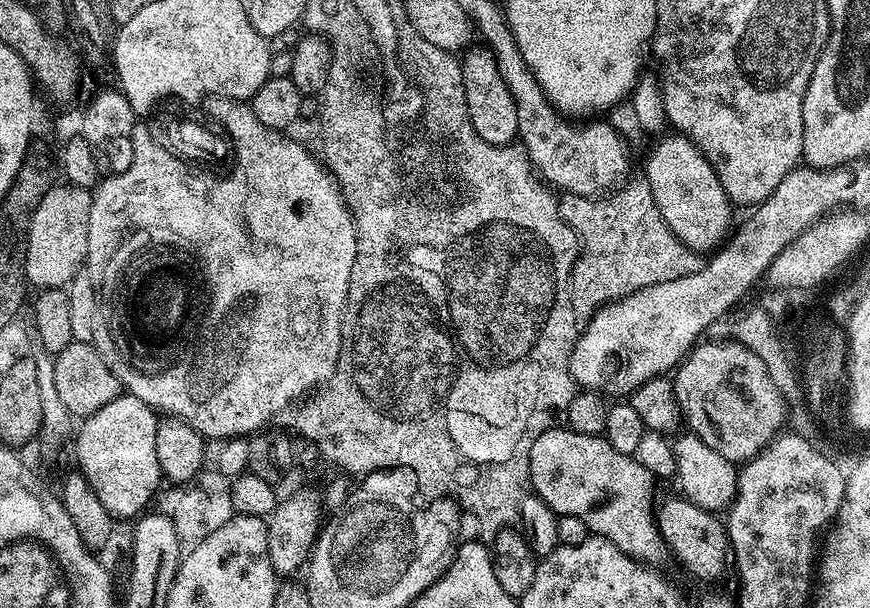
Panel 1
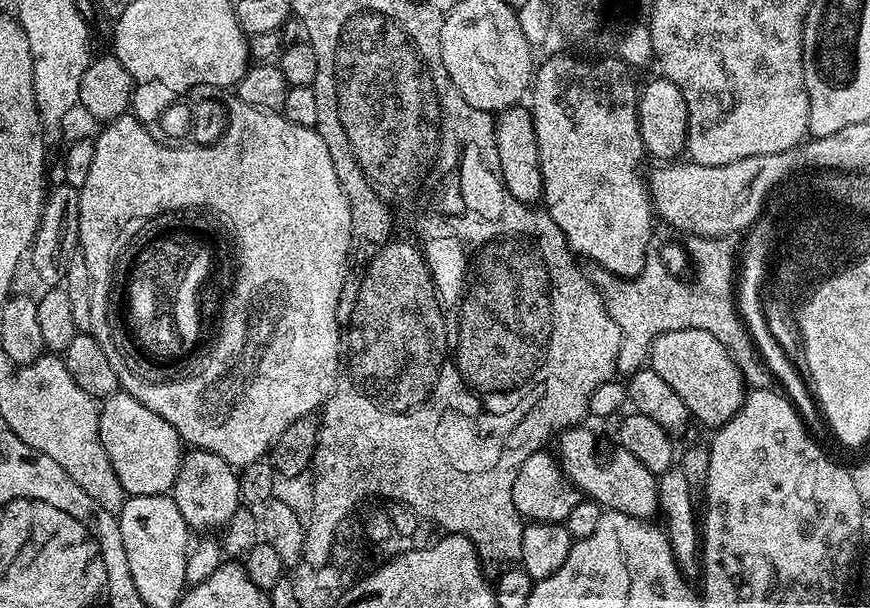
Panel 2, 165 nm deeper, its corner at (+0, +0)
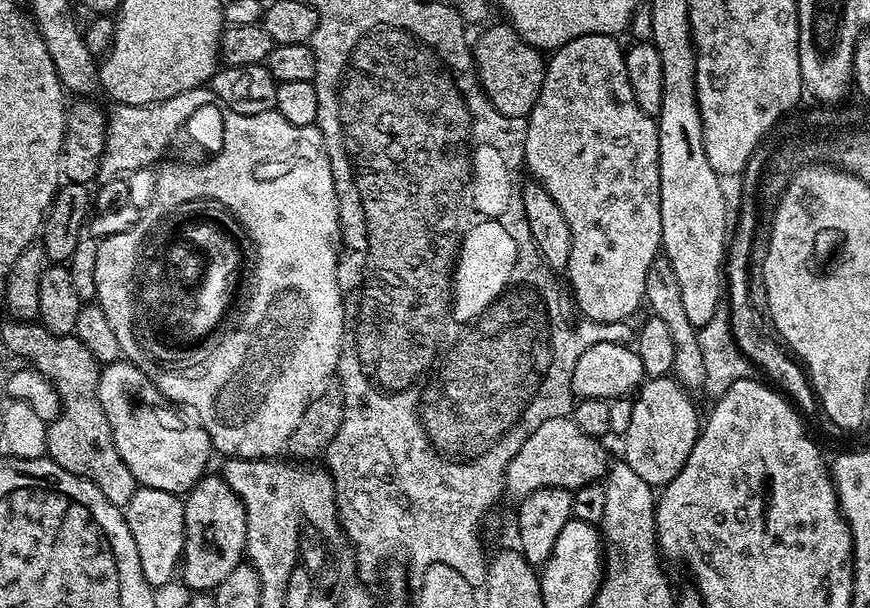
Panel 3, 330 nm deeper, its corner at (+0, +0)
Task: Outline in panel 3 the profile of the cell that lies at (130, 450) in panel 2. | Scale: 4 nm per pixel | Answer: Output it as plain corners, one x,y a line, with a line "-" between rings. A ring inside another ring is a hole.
123,358
103,365
98,398
110,422
114,446
139,487
186,494
209,471
208,459
214,449
206,430
191,419
183,420
138,366

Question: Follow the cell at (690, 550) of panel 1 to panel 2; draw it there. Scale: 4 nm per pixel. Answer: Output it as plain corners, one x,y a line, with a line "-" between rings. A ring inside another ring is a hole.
584,427
565,428
558,436
558,463
576,491
610,512
630,514
639,520
648,520
652,515
655,517
658,512
657,473
646,470
646,466
642,466
642,462
638,462
638,458
625,448
613,446
609,452
599,452
595,448
595,434

